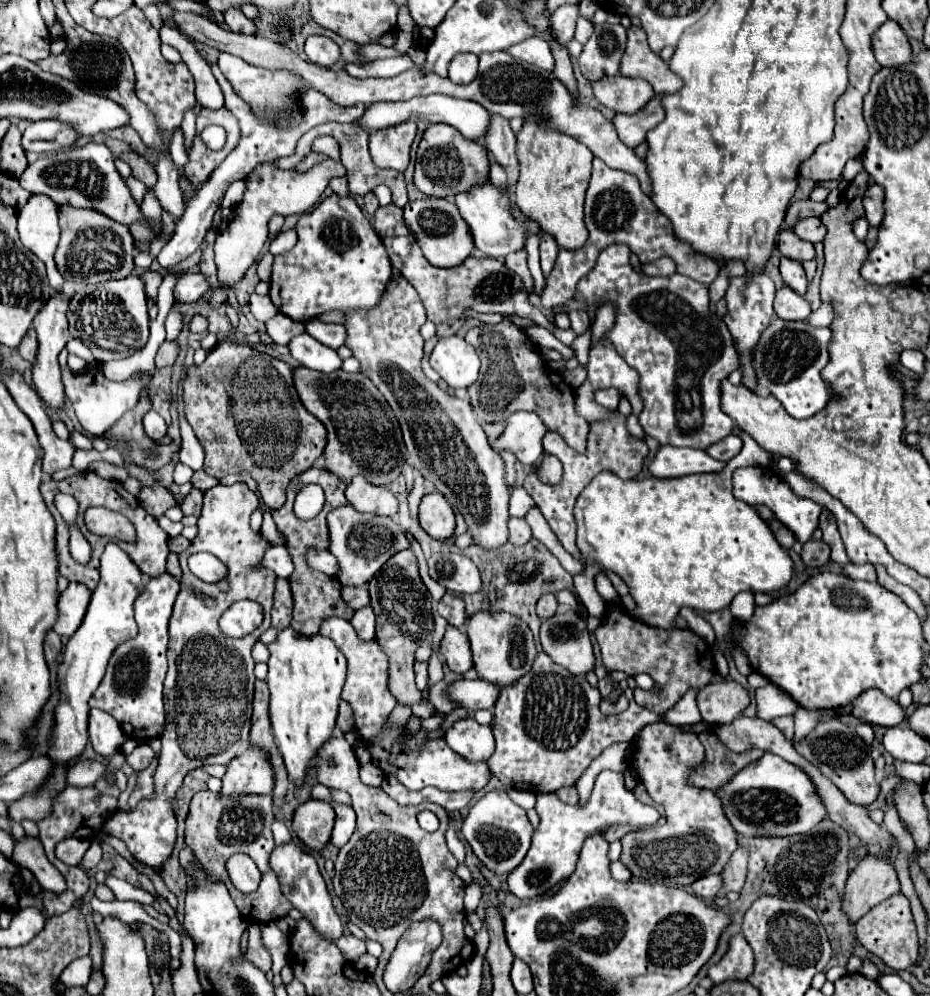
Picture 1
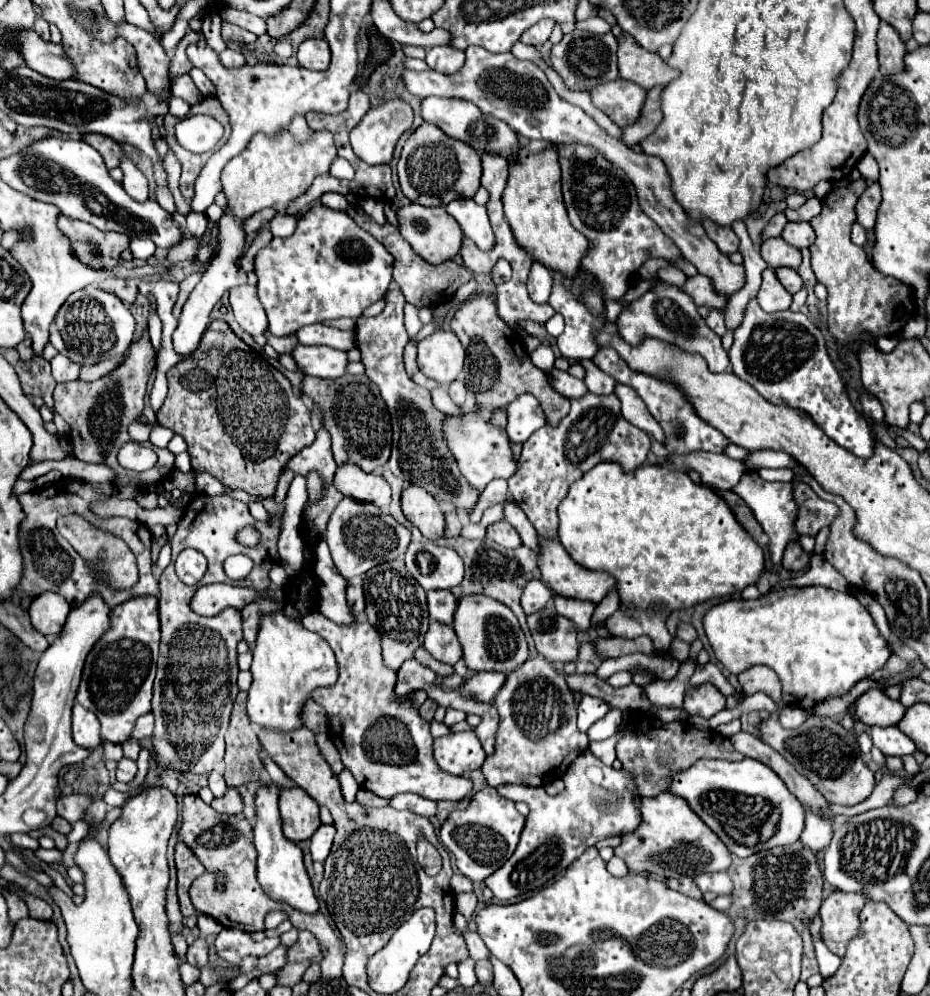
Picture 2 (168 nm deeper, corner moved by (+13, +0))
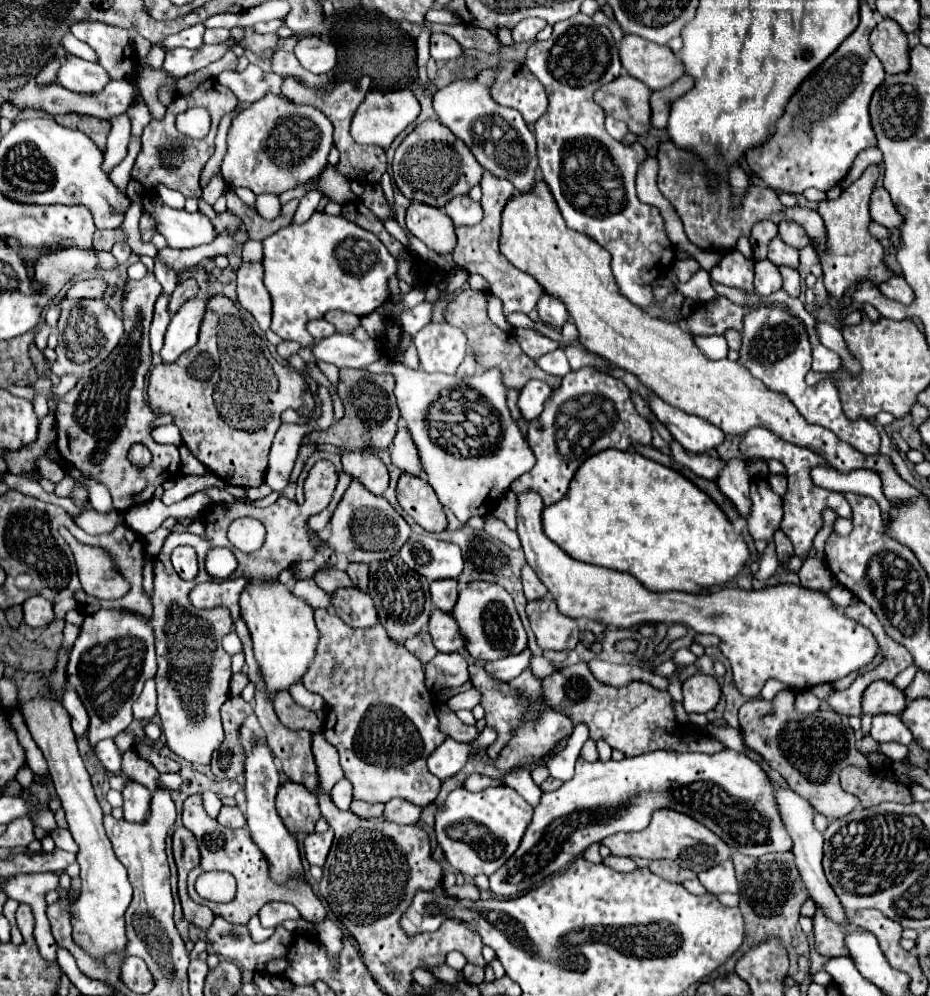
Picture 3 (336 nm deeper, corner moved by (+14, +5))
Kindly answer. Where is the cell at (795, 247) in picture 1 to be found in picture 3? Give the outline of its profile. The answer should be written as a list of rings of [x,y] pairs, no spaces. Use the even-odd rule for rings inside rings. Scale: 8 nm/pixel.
[[[774,238],[770,242],[770,252],[768,252],[768,260],[774,262],[776,266],[790,266],[790,268],[798,268],[798,250],[788,246],[786,242],[782,242],[782,238]]]

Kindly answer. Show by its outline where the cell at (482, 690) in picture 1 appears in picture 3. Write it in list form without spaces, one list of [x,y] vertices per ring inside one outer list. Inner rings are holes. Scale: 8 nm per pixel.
[[[526,648],[526,650],[520,652],[520,654],[506,656],[506,658],[494,660],[494,662],[486,662],[484,668],[486,668],[488,674],[492,674],[494,678],[500,678],[500,680],[510,682],[512,678],[516,678],[520,672],[524,672],[524,670],[530,666],[532,656],[534,656],[534,654]]]

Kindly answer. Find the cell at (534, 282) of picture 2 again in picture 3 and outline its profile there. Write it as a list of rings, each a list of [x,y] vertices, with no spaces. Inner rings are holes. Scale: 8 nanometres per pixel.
[[[544,292],[544,298],[540,298],[538,302],[538,312],[540,312],[542,322],[548,326],[562,328],[568,322],[568,312],[564,310],[564,304],[546,292]]]

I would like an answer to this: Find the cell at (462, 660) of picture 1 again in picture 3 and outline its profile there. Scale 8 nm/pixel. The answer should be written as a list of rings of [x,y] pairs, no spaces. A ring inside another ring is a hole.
[[[432,610],[430,614],[430,624],[428,624],[430,636],[434,646],[440,652],[458,652],[464,646],[464,638],[458,630],[458,622],[454,620],[454,616],[450,612],[442,612],[442,610]]]

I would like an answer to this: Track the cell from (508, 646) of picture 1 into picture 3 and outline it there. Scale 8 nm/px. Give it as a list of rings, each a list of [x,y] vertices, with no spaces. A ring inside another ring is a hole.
[[[482,580],[470,582],[466,588],[460,590],[458,602],[452,610],[460,632],[466,642],[466,650],[476,660],[498,660],[504,656],[520,654],[520,650],[526,648],[526,632],[518,618],[516,606],[512,596],[498,584],[488,584]]]

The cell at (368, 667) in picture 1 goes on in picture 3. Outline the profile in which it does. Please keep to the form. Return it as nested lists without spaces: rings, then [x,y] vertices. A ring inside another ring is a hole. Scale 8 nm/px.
[[[318,608],[314,616],[320,630],[320,644],[314,664],[304,674],[302,682],[308,690],[326,700],[326,730],[322,734],[340,754],[340,766],[344,778],[352,784],[354,800],[386,804],[392,798],[402,798],[416,806],[428,806],[438,796],[440,784],[438,778],[428,772],[426,758],[446,740],[446,734],[438,728],[432,694],[424,686],[424,666],[404,646],[396,644],[382,624],[372,628],[352,628],[322,608]]]

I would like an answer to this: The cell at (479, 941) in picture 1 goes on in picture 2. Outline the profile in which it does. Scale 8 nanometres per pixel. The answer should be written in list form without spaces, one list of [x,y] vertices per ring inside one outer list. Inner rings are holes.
[[[457,893],[455,909],[459,913],[463,913],[463,916],[468,921],[471,919],[475,911],[475,905],[477,905],[477,897],[475,897],[475,893]]]

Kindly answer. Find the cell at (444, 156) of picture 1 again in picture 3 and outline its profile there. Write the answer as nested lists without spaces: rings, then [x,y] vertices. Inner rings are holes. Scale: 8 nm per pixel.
[[[426,120],[418,124],[398,146],[392,176],[398,190],[408,200],[418,200],[428,206],[442,208],[454,196],[468,194],[472,186],[476,186],[482,178],[482,166],[472,158],[472,152],[460,138],[456,138],[446,126],[438,120]]]

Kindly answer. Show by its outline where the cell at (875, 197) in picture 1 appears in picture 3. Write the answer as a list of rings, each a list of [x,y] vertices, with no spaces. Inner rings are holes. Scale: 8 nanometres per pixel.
[[[876,188],[872,192],[870,216],[872,216],[874,222],[878,222],[878,224],[882,224],[886,228],[898,228],[904,222],[902,214],[896,210],[894,202],[890,200],[890,194],[884,188]]]

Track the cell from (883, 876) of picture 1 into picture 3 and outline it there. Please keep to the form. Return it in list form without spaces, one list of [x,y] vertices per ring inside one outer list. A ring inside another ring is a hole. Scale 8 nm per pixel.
[[[816,912],[814,916],[814,944],[818,954],[824,958],[836,958],[846,956],[844,950],[844,926],[836,926],[834,922],[828,922],[824,914]]]

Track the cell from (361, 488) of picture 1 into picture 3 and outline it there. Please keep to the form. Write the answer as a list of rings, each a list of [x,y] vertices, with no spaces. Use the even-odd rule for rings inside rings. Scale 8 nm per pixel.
[[[370,450],[364,452],[346,452],[342,458],[344,470],[352,474],[352,478],[360,478],[360,482],[376,496],[382,496],[388,488],[388,468]]]

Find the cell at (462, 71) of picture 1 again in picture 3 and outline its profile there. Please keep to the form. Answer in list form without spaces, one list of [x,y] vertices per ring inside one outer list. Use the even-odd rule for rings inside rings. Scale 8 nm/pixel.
[[[434,32],[430,36],[430,56],[436,60],[436,62],[448,62],[448,60],[454,60],[462,54],[462,48],[460,44],[448,36],[448,34],[442,34],[442,32]]]

